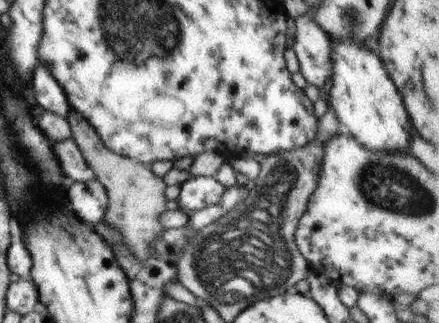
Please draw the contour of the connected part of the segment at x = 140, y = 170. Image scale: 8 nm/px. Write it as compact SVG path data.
M70 106L70 113L66 115L66 119L72 131L72 139L78 145L86 165L94 171L95 180L106 189L108 208L104 223L120 233L130 253L143 265L154 251L152 245L164 233L164 228L159 221L160 215L167 211L167 199L164 197L164 189L167 186L162 178L151 171L150 167L134 159L117 155L112 149L105 147L96 129L74 107Z

